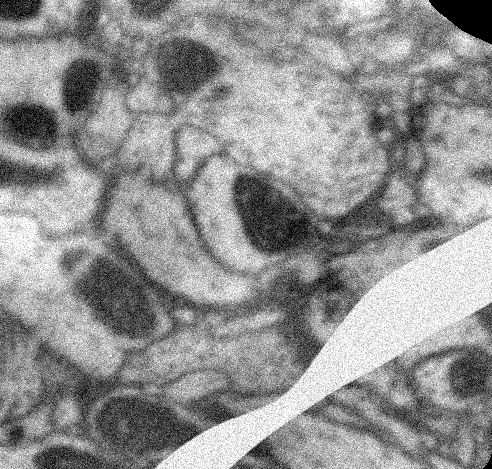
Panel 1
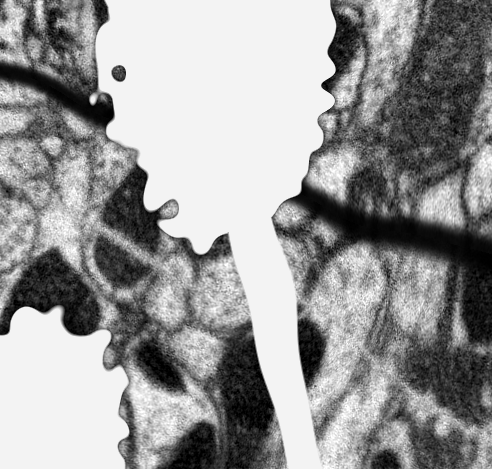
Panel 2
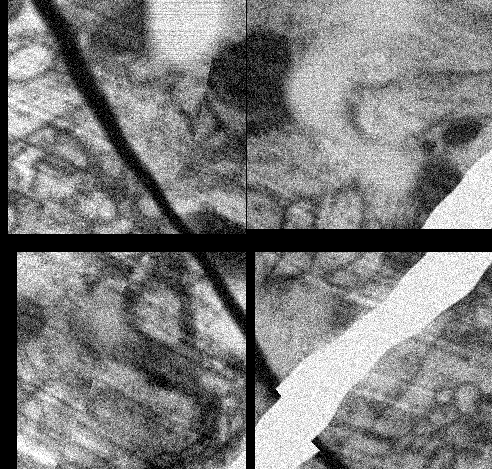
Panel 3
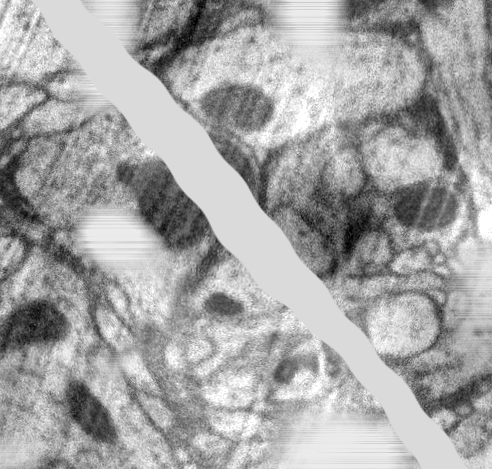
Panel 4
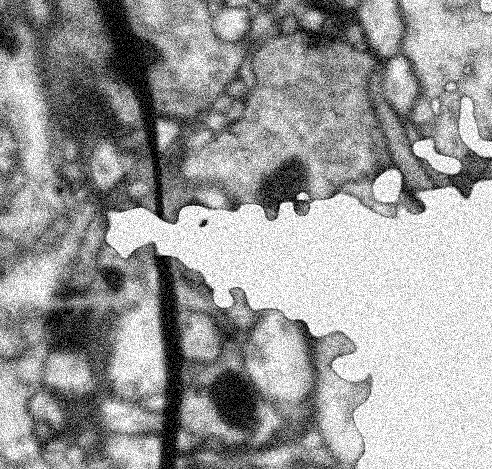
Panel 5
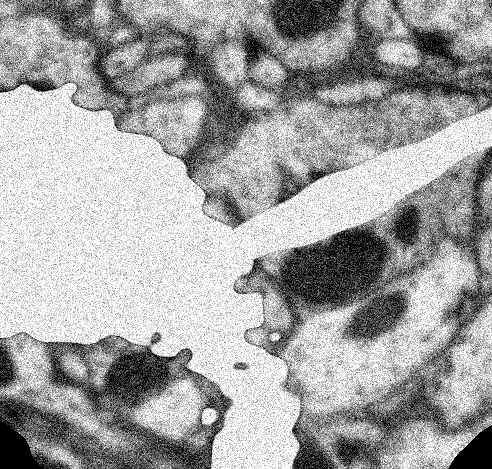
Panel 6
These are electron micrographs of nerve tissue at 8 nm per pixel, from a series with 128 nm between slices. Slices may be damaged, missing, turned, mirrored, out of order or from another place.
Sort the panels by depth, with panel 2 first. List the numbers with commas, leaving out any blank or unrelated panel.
2, 1, 3, 5, 4, 6

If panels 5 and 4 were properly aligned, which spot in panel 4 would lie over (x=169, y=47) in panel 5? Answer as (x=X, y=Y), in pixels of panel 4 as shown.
(x=34, y=301)

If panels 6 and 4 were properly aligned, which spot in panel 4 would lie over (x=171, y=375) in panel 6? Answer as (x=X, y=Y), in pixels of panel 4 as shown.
(x=407, y=185)

